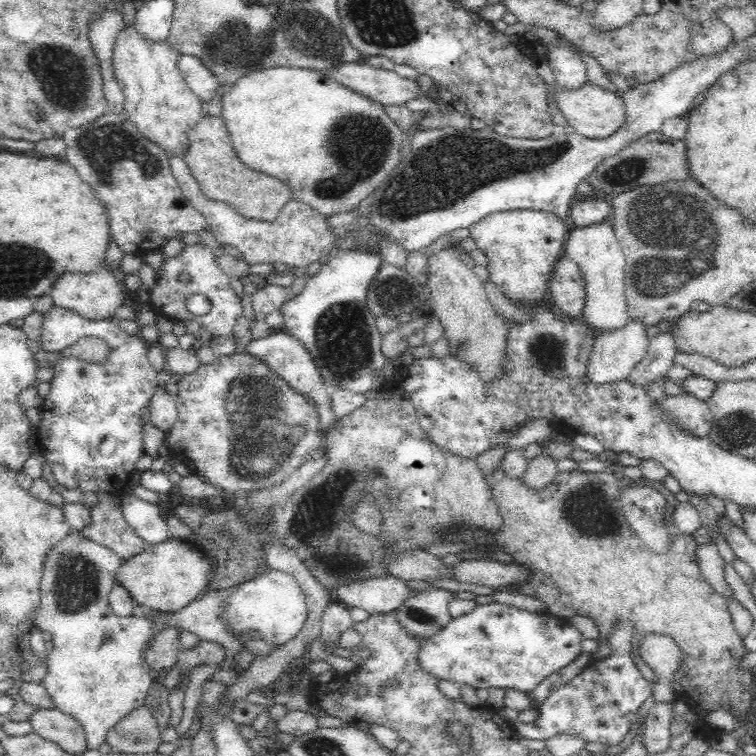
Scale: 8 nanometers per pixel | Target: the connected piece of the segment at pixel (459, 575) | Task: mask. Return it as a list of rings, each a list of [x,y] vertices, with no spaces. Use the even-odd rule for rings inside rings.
[[[464,560],[450,566],[450,578],[468,584],[480,584],[490,588],[509,586],[526,580],[527,571],[516,564],[497,560]]]

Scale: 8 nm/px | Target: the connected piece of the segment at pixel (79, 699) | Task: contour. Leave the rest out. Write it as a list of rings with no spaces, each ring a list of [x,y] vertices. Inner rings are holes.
[[[72,529],[64,541],[48,552],[40,581],[41,603],[36,612],[35,627],[52,634],[52,649],[46,660],[47,670],[41,683],[50,695],[54,707],[82,723],[86,746],[92,750],[106,742],[108,731],[120,719],[145,704],[147,692],[154,679],[142,669],[142,650],[154,633],[154,628],[164,622],[164,612],[153,609],[147,609],[143,617],[133,614],[120,617],[114,614],[109,603],[109,594],[123,562],[112,550],[86,539]]]

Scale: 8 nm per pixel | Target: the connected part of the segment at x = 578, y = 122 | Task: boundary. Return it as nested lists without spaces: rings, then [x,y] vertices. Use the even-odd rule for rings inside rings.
[[[587,82],[578,89],[564,89],[558,84],[554,86],[554,101],[565,116],[569,129],[576,131],[588,139],[606,139],[624,124],[624,101],[620,94],[602,89]]]

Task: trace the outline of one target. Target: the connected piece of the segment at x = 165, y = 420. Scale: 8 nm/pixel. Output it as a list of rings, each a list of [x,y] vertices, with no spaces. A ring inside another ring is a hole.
[[[160,385],[146,407],[147,421],[154,427],[167,431],[177,421],[177,414],[175,396],[168,393],[164,385]]]

